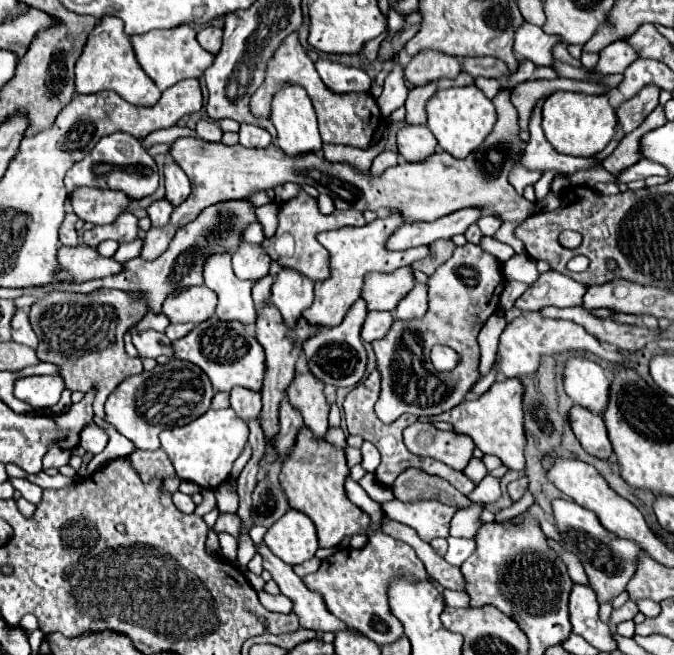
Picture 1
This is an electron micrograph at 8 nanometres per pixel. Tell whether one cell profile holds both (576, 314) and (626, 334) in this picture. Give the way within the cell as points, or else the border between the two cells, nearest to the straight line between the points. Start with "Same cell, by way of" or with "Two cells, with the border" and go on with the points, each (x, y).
Same cell, by way of (610, 337)

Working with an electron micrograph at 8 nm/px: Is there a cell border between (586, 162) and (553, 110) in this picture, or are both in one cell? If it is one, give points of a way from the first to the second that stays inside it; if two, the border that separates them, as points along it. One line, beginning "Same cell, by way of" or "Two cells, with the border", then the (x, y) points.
Two cells, with the border (543, 100), (542, 129), (550, 145), (558, 153), (565, 153), (566, 155), (575, 155), (576, 157), (596, 155)

